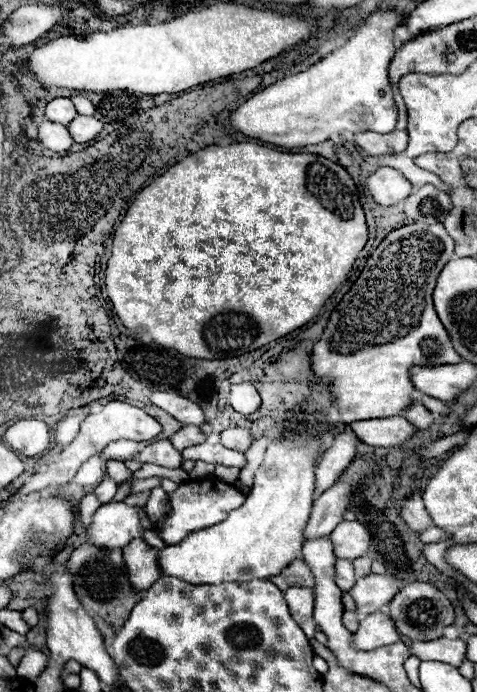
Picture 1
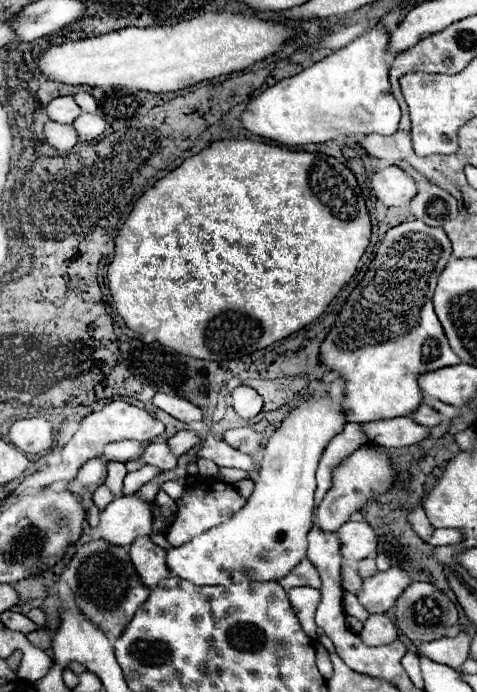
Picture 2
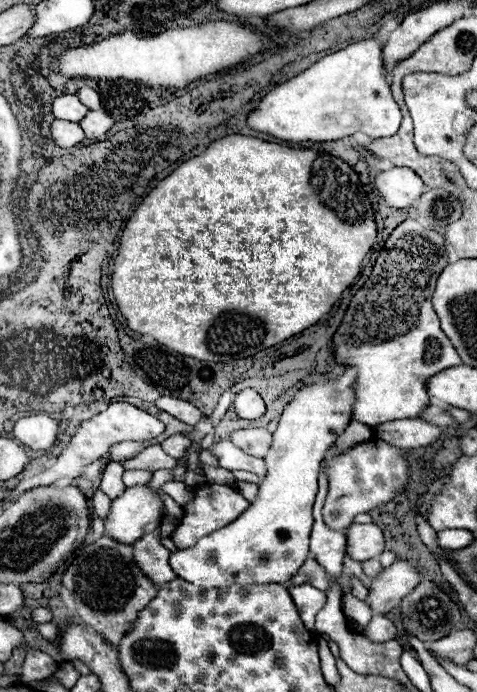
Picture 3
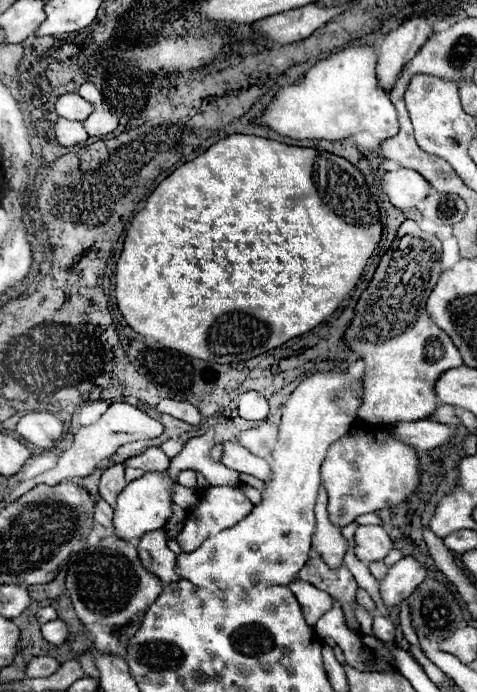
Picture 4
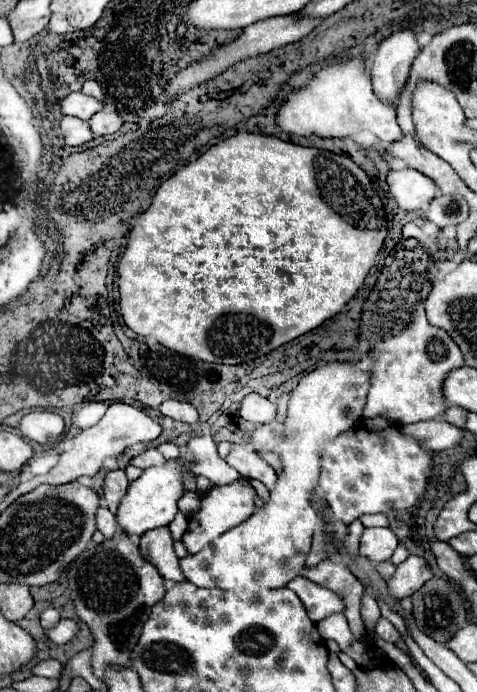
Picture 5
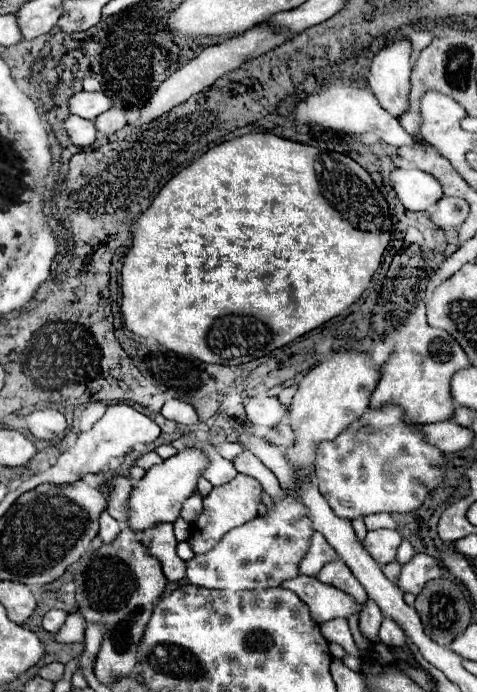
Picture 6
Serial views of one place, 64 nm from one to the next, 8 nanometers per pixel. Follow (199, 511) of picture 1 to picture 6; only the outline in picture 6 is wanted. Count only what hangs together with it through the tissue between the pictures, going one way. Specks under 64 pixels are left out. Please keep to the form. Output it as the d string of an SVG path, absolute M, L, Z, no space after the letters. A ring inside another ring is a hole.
M238 474L232 482L228 482L224 486L216 486L208 496L204 496L204 512L194 522L192 536L188 540L192 544L192 550L196 554L210 552L214 548L214 544L218 544L220 538L224 538L228 534L228 530L254 520L258 516L260 504L262 504L262 486L252 476Z

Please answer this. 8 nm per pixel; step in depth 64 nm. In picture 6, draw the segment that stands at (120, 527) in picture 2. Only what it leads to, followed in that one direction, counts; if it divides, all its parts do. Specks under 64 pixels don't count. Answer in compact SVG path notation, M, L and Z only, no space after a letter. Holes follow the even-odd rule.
M186 448L178 452L176 456L164 460L158 466L152 466L146 476L134 486L130 500L128 500L128 526L136 532L142 532L144 528L150 528L160 522L174 522L180 516L184 500L188 500L198 486L198 480L202 478L204 470L208 468L210 460L208 456L198 448Z

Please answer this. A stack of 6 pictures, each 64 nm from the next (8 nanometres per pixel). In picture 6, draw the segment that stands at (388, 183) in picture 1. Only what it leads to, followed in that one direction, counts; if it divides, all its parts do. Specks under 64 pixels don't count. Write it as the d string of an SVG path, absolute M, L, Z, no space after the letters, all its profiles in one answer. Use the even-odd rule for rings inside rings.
M398 168L390 174L390 182L398 194L398 200L412 212L430 210L444 196L442 184L434 176L428 176L428 172L420 172L418 168Z

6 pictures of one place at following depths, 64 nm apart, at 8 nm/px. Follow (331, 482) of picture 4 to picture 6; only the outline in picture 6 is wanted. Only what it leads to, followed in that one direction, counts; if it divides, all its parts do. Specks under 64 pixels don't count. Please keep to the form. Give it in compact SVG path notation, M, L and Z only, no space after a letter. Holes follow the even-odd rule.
M396 404L368 408L334 440L316 446L318 488L336 516L354 520L378 512L414 512L444 480L446 458L424 440L424 432L404 418Z

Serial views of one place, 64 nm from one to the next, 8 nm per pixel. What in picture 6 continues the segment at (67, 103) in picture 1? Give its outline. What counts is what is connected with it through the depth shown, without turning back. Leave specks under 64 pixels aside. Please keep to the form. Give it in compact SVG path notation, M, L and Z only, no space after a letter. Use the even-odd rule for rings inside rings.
M78 92L70 98L70 112L86 120L94 120L100 112L112 108L112 100L104 92Z

